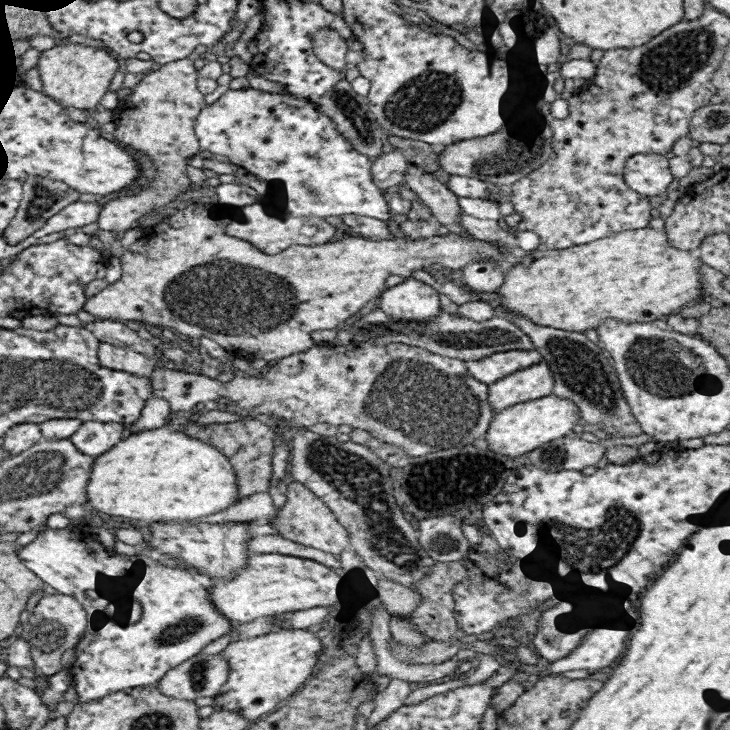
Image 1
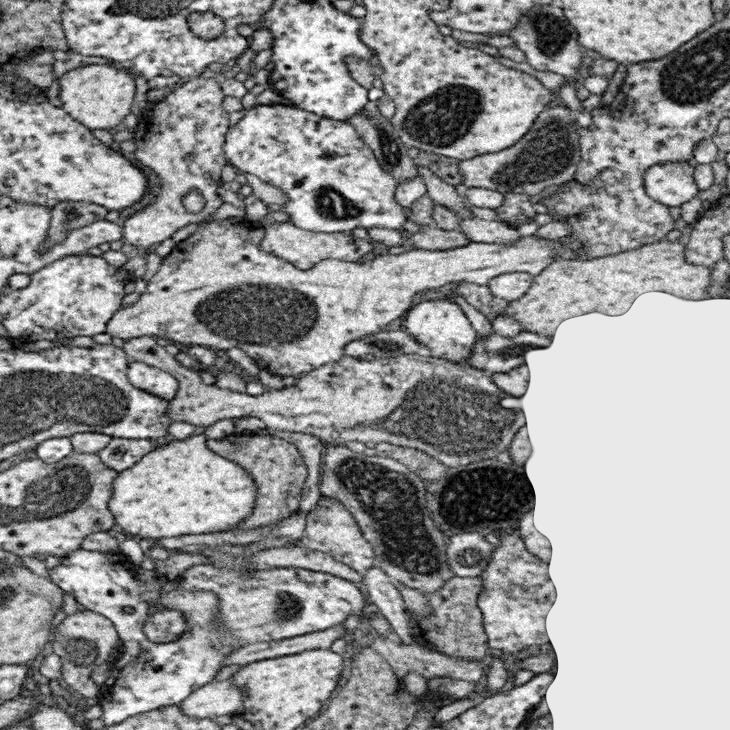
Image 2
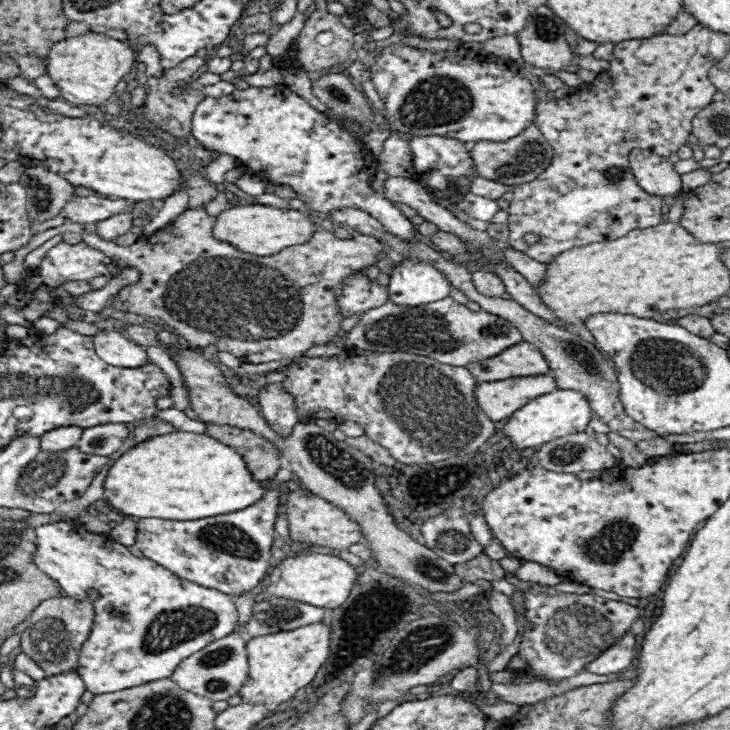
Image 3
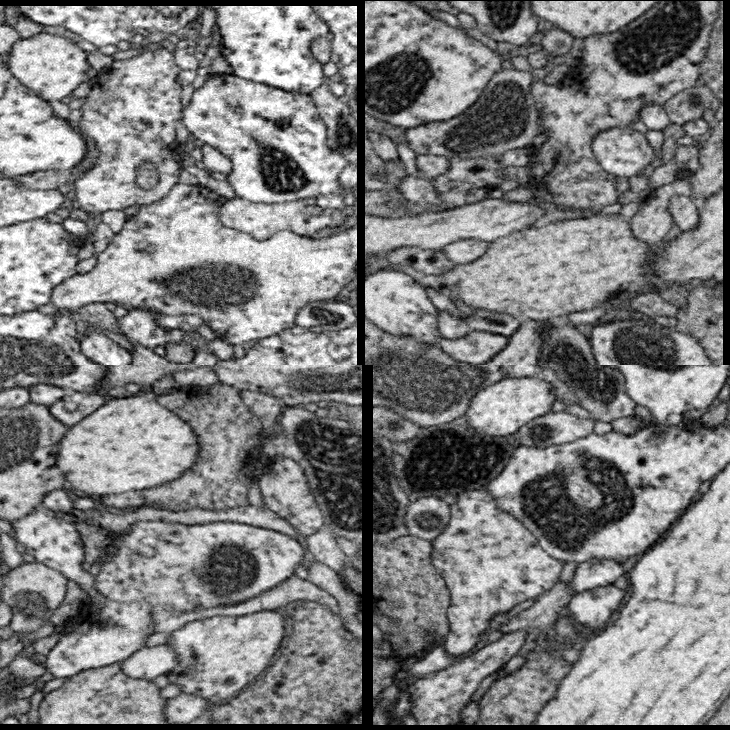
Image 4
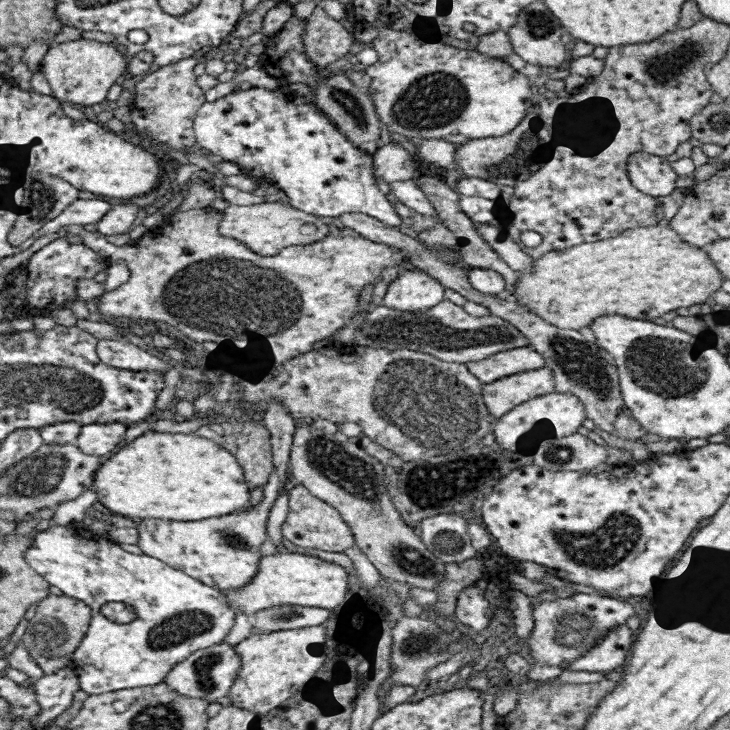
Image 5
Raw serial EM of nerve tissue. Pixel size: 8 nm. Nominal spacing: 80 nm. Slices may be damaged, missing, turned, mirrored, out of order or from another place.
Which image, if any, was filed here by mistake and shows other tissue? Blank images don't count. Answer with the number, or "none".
none

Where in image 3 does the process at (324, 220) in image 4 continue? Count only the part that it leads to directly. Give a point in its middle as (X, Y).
(260, 230)

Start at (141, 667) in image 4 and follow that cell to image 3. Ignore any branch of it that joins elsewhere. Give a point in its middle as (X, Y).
(217, 672)

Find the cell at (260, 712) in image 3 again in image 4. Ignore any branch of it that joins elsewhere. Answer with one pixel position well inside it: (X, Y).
(183, 709)

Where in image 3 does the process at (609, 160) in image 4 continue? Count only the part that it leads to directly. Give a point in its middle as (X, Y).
(655, 175)

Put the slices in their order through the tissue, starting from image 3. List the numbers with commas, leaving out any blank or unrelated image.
3, 5, 1, 2, 4

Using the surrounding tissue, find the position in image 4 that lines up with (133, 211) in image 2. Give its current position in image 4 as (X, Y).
(87, 179)

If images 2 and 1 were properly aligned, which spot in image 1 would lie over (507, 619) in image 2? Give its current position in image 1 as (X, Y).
(475, 606)

